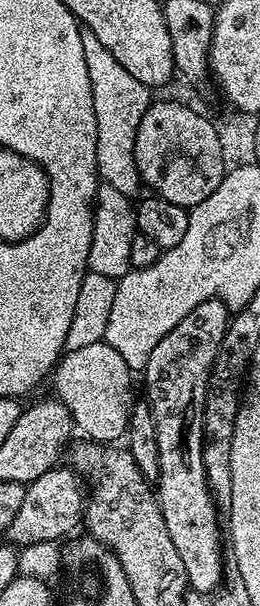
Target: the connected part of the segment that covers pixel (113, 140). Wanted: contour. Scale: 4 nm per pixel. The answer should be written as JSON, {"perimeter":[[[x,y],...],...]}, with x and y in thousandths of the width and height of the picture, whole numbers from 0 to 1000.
{"perimeter":[[[312,48],[312,73],[327,79],[327,112],[342,112],[342,132],[358,152],[358,185],[373,191],[373,287],[419,310],[450,310],[450,317],[519,323],[542,314],[542,295],[527,264],[519,262],[519,233],[527,211],[542,205],[542,191],[577,178],[588,167],[585,144],[542,139],[542,132],[512,132],[496,125],[496,112],[477,112],[435,94],[435,86],[358,59],[342,48]]]}

